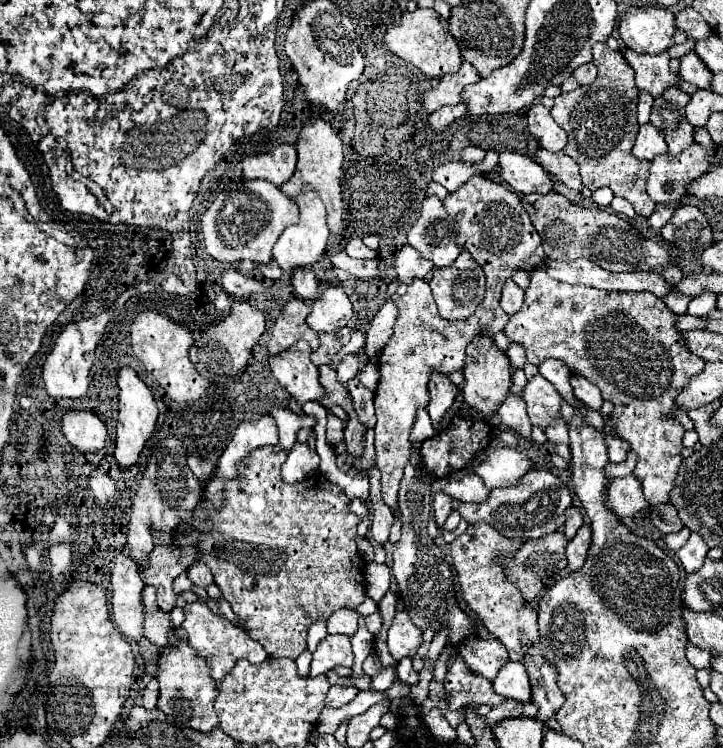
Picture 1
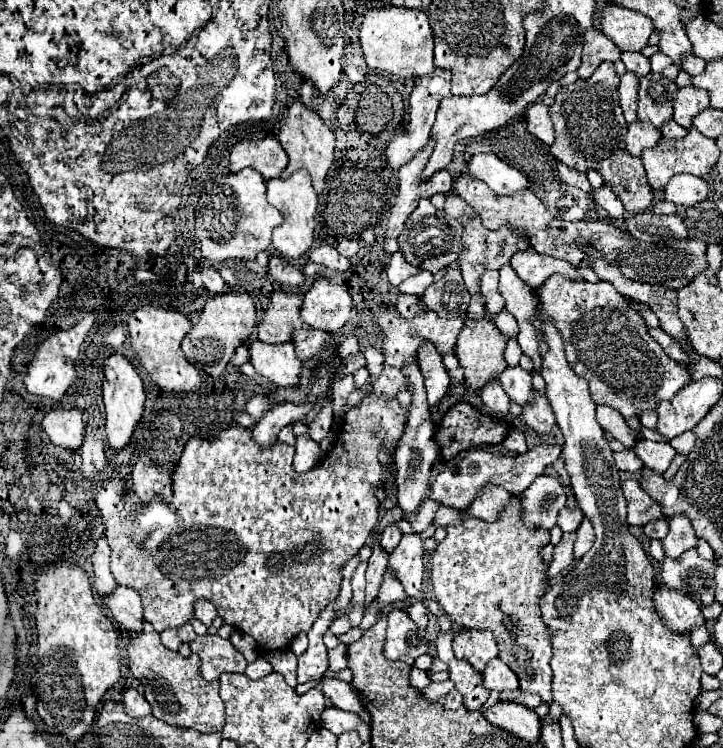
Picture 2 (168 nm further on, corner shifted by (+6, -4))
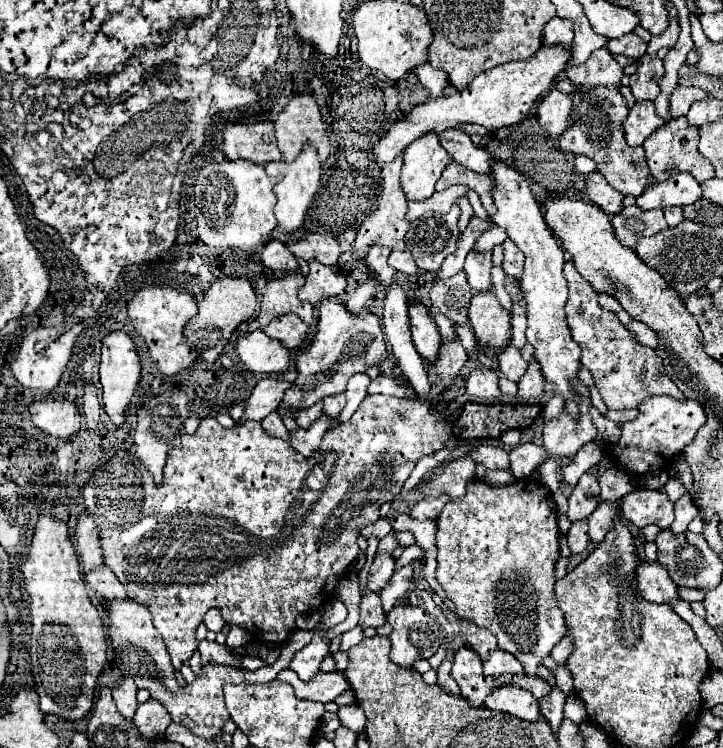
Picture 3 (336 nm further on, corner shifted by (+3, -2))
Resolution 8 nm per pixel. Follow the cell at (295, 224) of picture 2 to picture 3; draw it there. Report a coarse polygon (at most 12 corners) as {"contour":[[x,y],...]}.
{"contour":[[320,157],[272,161],[266,173],[280,181],[274,215],[284,233],[302,227],[318,191]]}

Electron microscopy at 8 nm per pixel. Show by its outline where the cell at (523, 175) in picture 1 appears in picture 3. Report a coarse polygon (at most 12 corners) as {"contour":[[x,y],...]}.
{"contour":[[460,129],[440,135],[452,159],[476,173],[490,173],[492,157]]}

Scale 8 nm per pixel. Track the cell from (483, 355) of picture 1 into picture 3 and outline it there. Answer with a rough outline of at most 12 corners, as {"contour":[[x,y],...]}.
{"contour":[[492,291],[472,295],[468,319],[480,345],[510,343],[510,313]]}

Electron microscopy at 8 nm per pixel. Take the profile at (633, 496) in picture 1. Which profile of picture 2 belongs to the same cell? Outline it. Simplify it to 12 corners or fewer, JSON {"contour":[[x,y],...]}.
{"contour":[[621,483],[629,505],[627,523],[661,519],[661,507],[635,483]]}

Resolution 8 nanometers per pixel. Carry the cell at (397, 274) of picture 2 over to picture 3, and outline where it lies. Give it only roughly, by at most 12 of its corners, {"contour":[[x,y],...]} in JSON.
{"contour":[[392,251],[388,265],[406,275],[418,273],[412,253]]}

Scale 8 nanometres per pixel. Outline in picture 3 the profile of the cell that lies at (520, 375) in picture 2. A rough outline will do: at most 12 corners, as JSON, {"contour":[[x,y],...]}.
{"contour":[[510,343],[498,353],[498,369],[514,383],[528,363]]}

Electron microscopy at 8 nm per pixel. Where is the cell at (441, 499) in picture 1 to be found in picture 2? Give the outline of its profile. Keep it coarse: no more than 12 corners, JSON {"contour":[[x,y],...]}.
{"contour":[[419,533],[403,535],[389,555],[389,569],[417,599],[423,583]]}

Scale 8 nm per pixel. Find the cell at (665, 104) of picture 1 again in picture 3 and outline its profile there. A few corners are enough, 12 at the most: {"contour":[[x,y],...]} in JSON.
{"contour":[[642,55],[630,89],[636,101],[654,101],[664,77],[662,59]]}

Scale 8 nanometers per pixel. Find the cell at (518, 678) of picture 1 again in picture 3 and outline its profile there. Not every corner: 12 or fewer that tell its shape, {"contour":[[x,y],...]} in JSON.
{"contour":[[496,649],[484,661],[484,673],[500,677],[522,673],[520,661],[504,649]]}

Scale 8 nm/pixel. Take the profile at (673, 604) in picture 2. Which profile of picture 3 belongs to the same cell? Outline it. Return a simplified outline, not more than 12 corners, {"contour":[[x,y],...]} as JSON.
{"contour":[[640,561],[636,589],[652,603],[678,599],[658,561]]}

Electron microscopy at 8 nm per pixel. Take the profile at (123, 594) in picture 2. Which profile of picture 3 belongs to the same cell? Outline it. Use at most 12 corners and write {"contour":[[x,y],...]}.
{"contour":[[102,565],[86,583],[104,601],[126,599],[124,585]]}

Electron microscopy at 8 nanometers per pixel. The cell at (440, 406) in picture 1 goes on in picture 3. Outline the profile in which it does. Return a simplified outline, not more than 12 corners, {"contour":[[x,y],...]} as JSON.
{"contour":[[410,301],[408,319],[418,353],[436,361],[440,333],[428,307]]}

